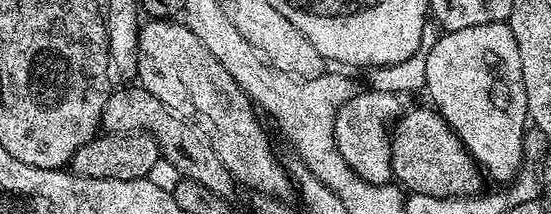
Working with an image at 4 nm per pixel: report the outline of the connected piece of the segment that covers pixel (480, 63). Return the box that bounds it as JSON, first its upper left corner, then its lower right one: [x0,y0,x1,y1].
[423,22,529,185]

